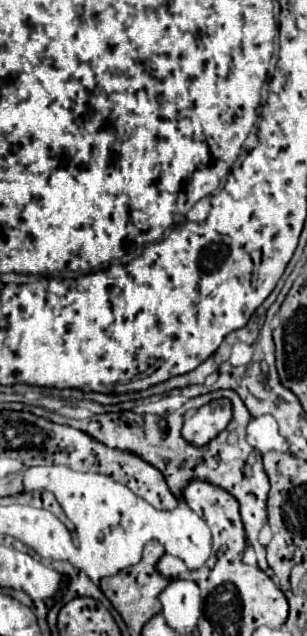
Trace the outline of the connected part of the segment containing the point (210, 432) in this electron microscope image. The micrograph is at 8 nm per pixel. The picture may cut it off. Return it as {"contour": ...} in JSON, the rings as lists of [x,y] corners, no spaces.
{"contour":[[[211,401],[197,409],[191,417],[183,423],[183,439],[195,447],[207,445],[215,439],[231,421],[231,403]]]}

